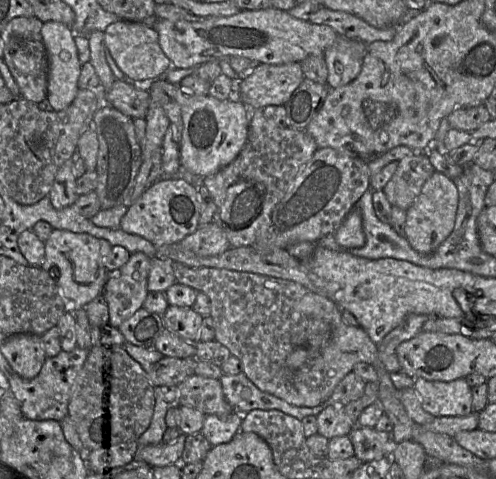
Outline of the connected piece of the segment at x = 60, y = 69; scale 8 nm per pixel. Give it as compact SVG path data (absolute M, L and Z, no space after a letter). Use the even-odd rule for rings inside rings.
M45 22L41 28L48 61L46 101L53 111L67 108L79 90L81 63L72 29L59 22Z

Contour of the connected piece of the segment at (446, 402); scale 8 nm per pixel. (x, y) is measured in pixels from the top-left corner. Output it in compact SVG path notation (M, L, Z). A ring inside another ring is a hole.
M465 378L450 382L415 380L423 409L436 417L468 416L474 412L471 387Z

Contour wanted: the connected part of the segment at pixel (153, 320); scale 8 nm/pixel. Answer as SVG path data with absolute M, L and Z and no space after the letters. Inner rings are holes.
M144 307L138 309L119 326L126 342L147 349L155 349L155 343L164 329L163 315L150 312Z

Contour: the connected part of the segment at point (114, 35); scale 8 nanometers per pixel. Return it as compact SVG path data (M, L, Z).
M118 21L110 24L104 33L104 45L119 69L135 83L148 84L158 79L171 68L171 61L165 56L154 28L141 23Z

